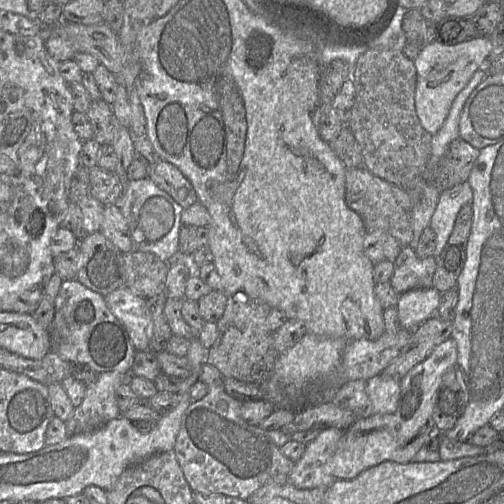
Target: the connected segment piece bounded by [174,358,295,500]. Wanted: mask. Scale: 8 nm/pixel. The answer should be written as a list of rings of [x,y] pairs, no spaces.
[[[207,358],[202,365],[199,380],[206,384],[207,394],[198,401],[192,401],[185,410],[174,446],[177,461],[193,493],[222,494],[247,500],[268,480],[278,475],[289,475],[295,462],[282,454],[279,447],[268,438],[267,431],[258,425],[248,424],[242,418],[242,402],[226,393],[223,375]]]

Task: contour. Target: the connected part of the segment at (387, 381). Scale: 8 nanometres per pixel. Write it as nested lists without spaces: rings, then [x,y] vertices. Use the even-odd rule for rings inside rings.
[[[380,373],[367,380],[369,405],[364,414],[385,414],[396,410],[400,398],[400,378]]]

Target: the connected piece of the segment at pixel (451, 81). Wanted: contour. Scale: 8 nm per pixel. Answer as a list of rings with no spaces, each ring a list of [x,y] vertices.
[[[478,36],[455,45],[433,41],[421,47],[413,60],[417,70],[415,108],[423,128],[434,135],[445,122],[452,103],[467,85],[473,74],[489,61],[493,49],[492,39]]]

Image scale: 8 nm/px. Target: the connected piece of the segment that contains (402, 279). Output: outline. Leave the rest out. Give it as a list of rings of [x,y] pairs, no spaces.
[[[408,245],[401,248],[394,261],[394,266],[390,283],[399,294],[433,285],[433,276],[436,270],[436,258],[434,256],[421,258]]]

